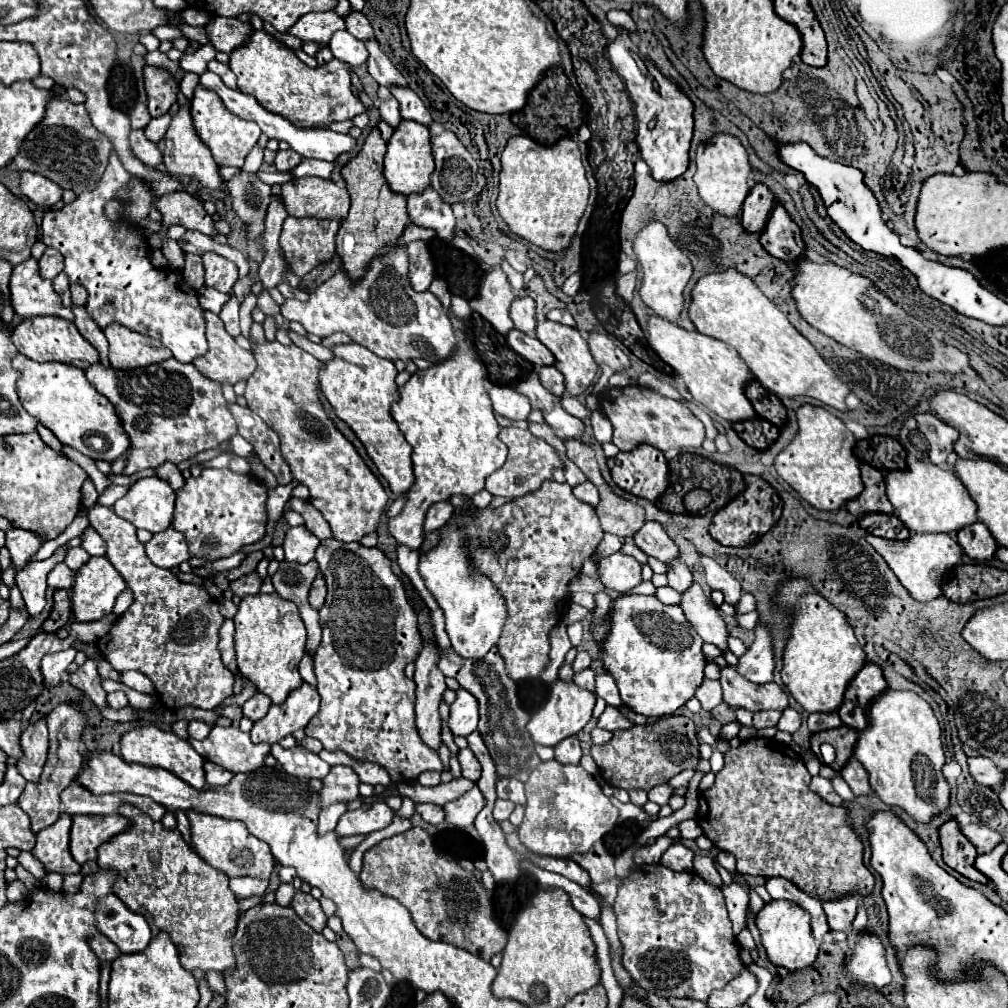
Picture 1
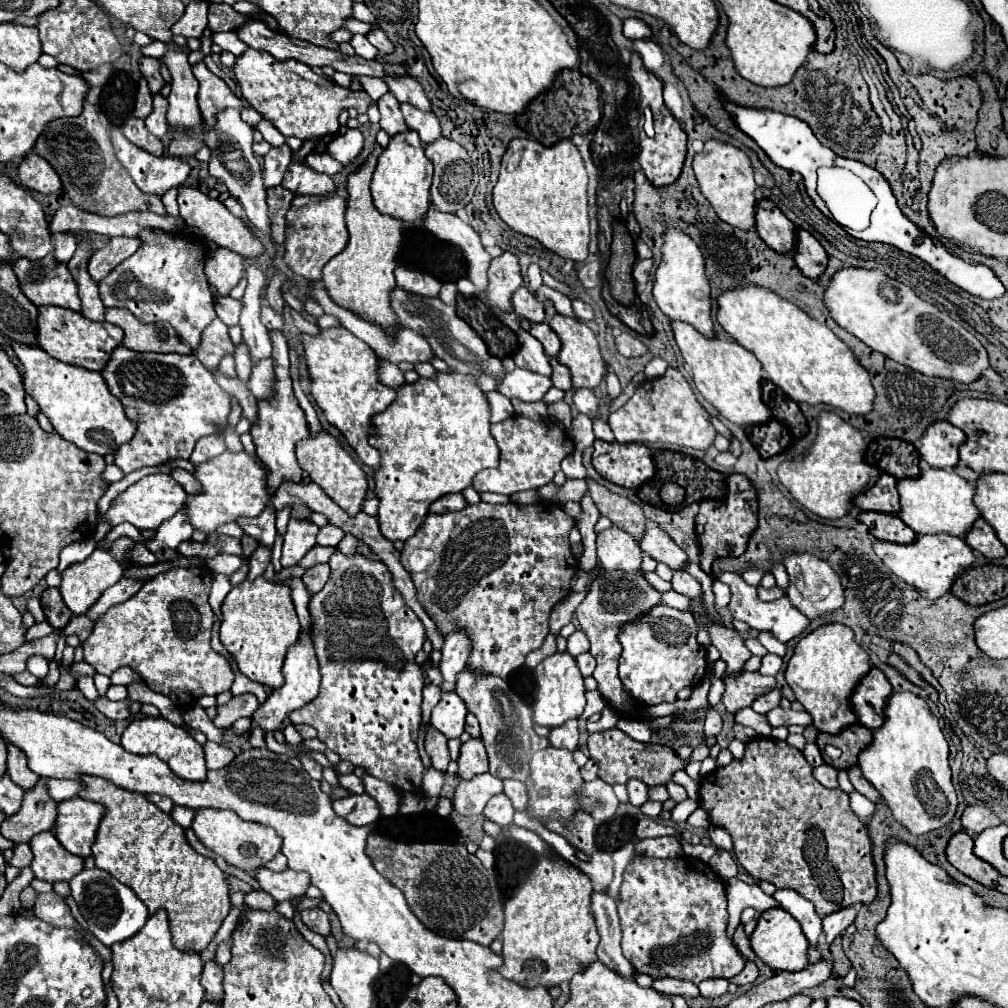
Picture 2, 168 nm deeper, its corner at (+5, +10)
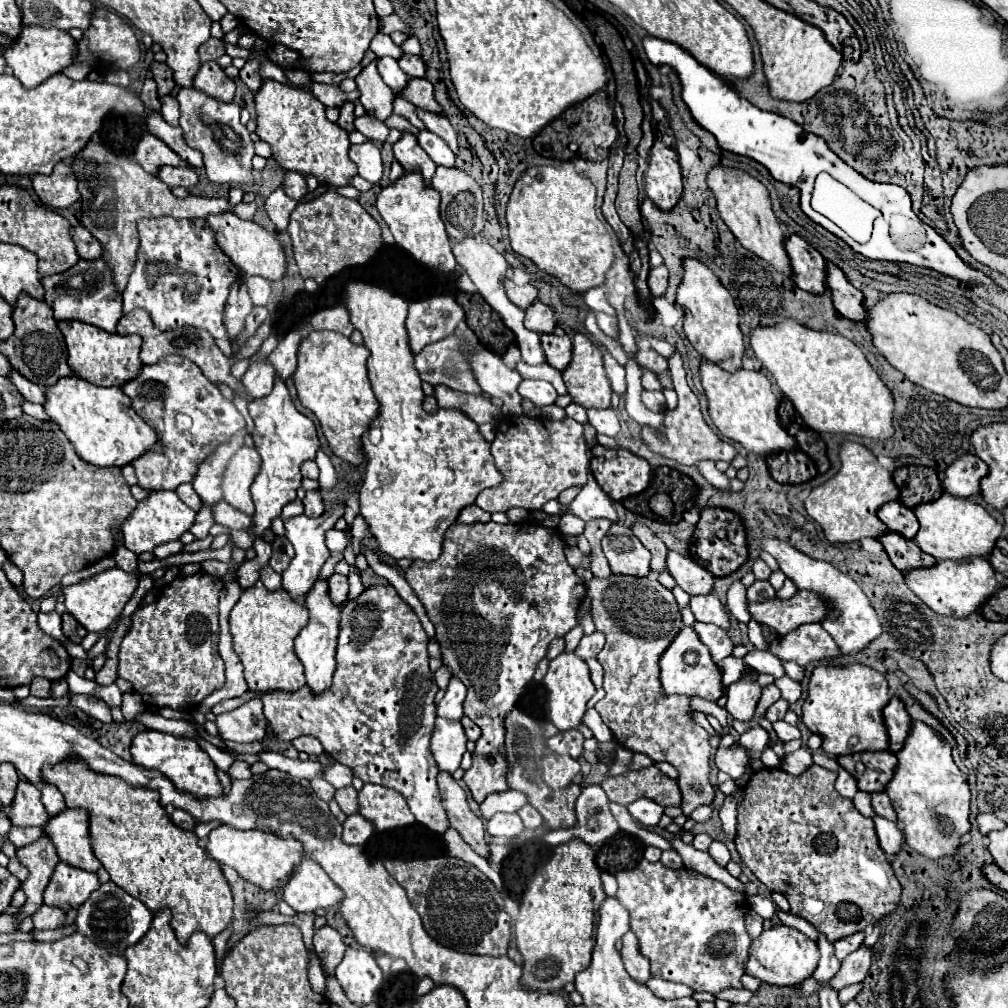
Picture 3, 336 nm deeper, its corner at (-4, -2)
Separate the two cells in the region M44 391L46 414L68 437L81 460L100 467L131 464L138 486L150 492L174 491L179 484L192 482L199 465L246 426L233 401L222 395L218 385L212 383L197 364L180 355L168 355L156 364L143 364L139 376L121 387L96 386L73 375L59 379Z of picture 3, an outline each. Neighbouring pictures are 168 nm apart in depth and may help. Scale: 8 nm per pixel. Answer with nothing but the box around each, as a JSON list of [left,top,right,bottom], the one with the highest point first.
[[121,355,245,491],[44,375,160,467]]

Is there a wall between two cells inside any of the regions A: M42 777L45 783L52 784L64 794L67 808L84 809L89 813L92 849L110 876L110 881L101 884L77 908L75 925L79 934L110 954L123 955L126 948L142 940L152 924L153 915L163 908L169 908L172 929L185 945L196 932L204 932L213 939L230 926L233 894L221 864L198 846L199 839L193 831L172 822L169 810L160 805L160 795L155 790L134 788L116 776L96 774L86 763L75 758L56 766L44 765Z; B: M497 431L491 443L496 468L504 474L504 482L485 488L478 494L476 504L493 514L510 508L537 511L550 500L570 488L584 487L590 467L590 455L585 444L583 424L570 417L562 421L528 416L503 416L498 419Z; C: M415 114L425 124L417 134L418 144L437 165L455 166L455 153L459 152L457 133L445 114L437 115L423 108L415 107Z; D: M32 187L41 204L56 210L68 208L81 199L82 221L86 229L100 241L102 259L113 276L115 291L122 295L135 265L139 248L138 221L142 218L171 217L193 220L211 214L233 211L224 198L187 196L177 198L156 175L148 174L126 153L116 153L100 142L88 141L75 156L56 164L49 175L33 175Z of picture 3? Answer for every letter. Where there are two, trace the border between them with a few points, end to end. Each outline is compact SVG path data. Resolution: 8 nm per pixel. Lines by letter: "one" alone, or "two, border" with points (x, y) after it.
A: two, border (110, 881), (114, 881), (131, 895), (137, 897), (152, 915)
B: one
C: two, border (425, 129), (437, 134), (454, 153)
D: two, border (67, 160), (77, 182), (77, 192), (81, 198)

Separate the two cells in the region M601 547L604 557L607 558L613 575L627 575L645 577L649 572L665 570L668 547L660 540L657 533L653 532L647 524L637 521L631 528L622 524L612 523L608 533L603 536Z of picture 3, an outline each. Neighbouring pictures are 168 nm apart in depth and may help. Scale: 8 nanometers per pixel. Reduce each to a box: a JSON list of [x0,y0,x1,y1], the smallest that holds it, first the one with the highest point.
[[631,521,668,571],[601,523,651,577]]

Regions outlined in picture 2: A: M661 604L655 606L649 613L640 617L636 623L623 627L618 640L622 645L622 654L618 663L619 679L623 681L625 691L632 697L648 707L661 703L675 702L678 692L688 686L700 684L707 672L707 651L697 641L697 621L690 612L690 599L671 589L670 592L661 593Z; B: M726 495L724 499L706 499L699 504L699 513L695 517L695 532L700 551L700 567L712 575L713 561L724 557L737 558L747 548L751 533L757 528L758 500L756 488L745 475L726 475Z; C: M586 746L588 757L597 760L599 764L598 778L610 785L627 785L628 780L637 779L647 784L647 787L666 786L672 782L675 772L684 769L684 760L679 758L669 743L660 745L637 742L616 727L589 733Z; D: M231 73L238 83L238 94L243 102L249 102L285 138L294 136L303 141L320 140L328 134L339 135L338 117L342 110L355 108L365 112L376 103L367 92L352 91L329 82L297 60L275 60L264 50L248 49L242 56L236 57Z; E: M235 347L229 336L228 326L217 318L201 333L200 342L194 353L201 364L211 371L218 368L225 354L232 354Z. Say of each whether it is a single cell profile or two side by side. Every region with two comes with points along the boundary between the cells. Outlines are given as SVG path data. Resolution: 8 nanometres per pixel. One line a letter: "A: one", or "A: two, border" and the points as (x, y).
A: two, border (662, 603), (682, 611), (689, 611)
B: one
C: one
D: one
E: one

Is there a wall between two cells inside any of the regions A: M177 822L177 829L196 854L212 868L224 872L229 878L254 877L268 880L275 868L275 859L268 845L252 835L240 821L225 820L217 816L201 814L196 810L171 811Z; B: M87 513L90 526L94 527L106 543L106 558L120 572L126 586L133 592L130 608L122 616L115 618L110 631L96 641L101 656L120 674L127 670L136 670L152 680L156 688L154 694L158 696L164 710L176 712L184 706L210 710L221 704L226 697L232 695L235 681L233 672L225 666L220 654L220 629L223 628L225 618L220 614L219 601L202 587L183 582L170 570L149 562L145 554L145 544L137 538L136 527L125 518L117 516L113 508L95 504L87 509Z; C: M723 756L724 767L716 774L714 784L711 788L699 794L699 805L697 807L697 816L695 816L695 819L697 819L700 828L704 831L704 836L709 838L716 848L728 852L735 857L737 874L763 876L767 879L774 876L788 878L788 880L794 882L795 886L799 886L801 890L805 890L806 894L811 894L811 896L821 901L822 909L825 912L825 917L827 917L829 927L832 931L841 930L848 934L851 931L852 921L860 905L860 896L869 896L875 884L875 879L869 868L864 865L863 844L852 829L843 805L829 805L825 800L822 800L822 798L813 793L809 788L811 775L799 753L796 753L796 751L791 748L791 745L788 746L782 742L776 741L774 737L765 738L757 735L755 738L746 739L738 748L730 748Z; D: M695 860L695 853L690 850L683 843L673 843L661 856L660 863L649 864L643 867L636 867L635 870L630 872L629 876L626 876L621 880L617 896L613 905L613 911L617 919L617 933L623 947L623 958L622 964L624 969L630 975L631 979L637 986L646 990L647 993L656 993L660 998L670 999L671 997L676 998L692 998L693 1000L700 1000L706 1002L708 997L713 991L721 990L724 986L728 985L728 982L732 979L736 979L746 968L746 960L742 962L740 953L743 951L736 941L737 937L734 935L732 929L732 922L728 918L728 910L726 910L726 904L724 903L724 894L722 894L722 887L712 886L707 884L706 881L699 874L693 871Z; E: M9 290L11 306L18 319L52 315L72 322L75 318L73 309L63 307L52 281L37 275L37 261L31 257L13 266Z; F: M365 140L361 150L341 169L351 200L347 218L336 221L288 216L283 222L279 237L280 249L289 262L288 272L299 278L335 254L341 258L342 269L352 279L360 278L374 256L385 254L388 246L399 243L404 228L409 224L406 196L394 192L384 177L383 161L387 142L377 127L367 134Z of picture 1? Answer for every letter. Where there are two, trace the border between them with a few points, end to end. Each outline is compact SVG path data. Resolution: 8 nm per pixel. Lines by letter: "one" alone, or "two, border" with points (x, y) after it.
A: two, border (185, 811), (189, 828), (191, 844)
B: one
C: two, border (859, 896), (854, 892), (848, 892), (839, 894), (834, 898), (824, 898), (821, 901)
D: two, border (660, 863), (676, 871), (692, 871)
E: one
F: two, border (341, 221), (334, 239), (335, 253)

